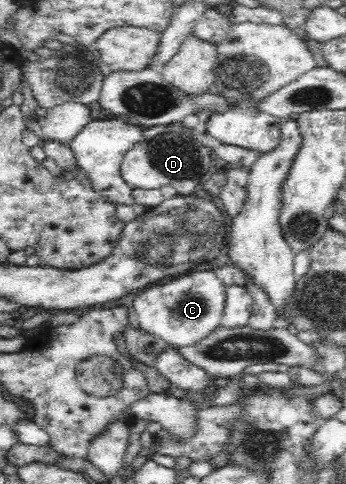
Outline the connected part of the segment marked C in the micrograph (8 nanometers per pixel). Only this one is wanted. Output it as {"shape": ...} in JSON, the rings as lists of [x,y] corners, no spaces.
{"shape":[[[212,270],[185,272],[182,277],[172,277],[170,283],[154,285],[142,291],[134,299],[134,309],[139,328],[162,339],[173,348],[194,343],[208,337],[222,320],[222,309],[225,309],[227,295],[224,285],[214,277]]]}

